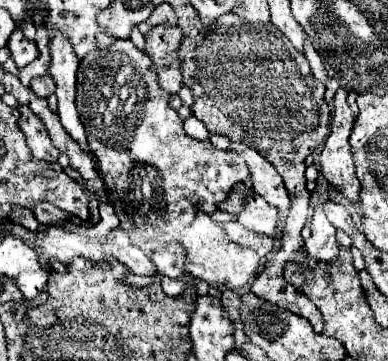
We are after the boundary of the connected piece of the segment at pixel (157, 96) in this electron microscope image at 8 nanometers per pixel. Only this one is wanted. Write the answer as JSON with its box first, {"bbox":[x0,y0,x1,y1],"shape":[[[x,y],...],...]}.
{"bbox":[76,40,248,278],"shape":[[[114,40],[102,54],[88,54],[82,58],[76,84],[76,106],[86,128],[88,148],[96,158],[98,172],[114,194],[116,214],[130,242],[156,264],[162,276],[178,278],[184,272],[184,250],[176,242],[178,232],[192,224],[198,212],[216,212],[230,190],[248,178],[248,166],[234,152],[218,150],[210,142],[198,142],[184,132],[182,118],[170,106],[170,94],[158,86],[152,60],[130,40]]]}

